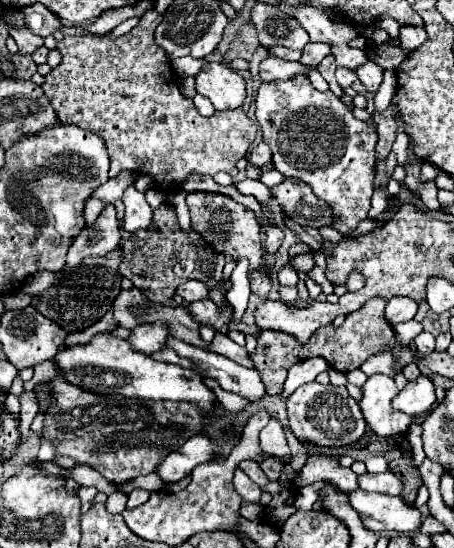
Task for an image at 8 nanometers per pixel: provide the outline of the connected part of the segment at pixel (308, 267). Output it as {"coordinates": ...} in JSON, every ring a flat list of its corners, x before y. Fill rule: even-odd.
{"coordinates":[[311,252,307,254,301,254,301,256,295,256,289,260,289,266,295,270,295,272,311,272,315,268,315,258]]}

